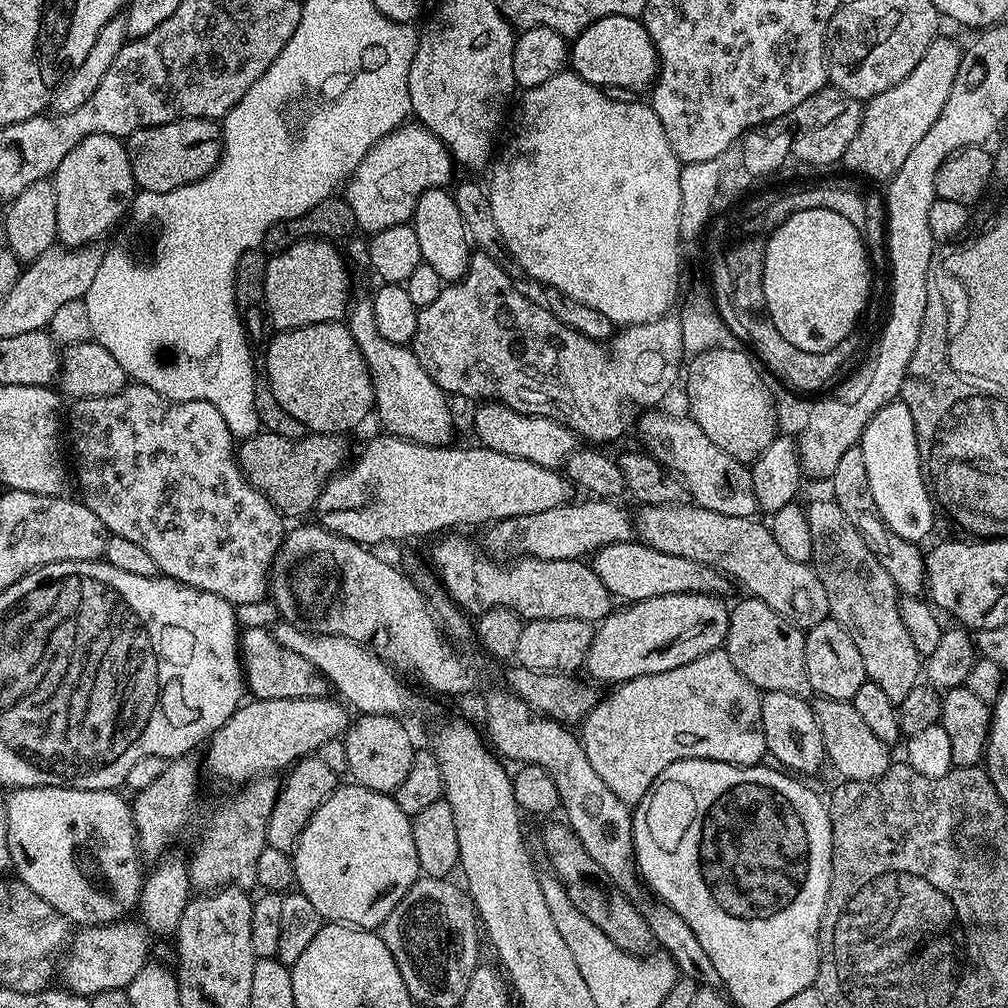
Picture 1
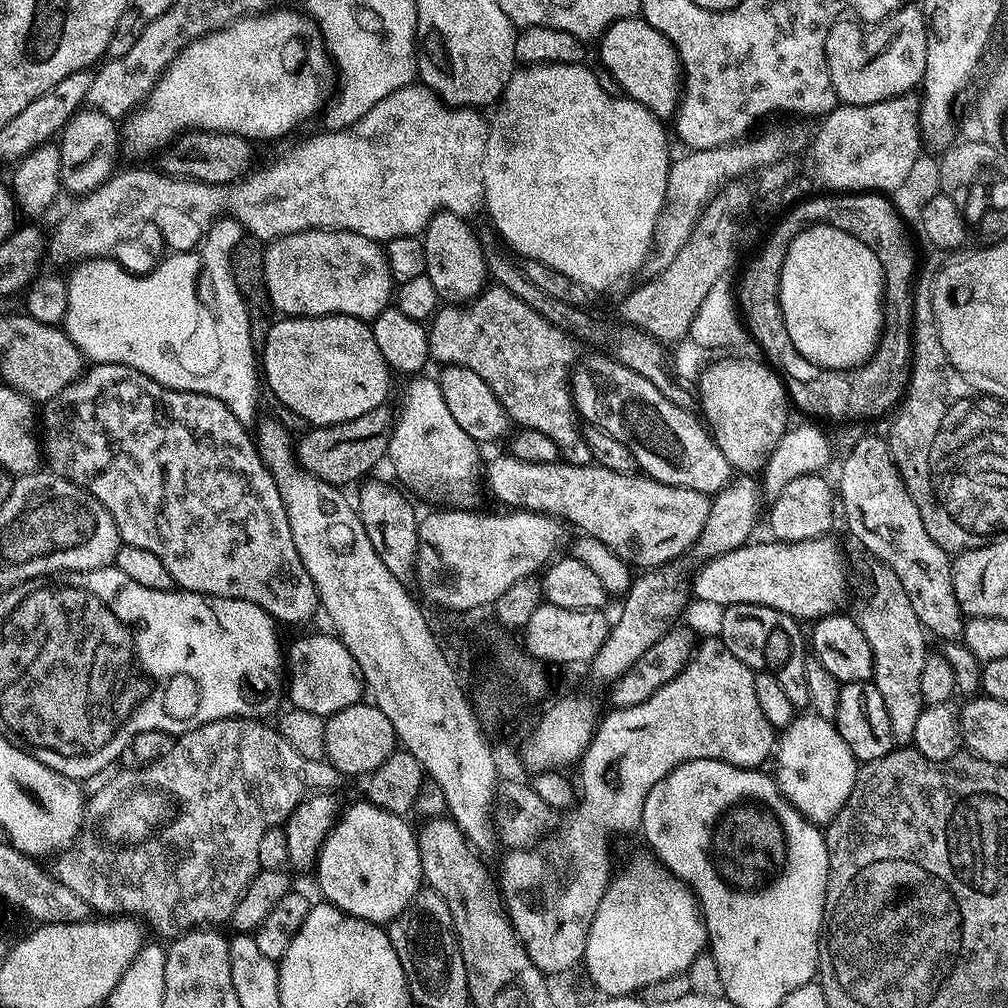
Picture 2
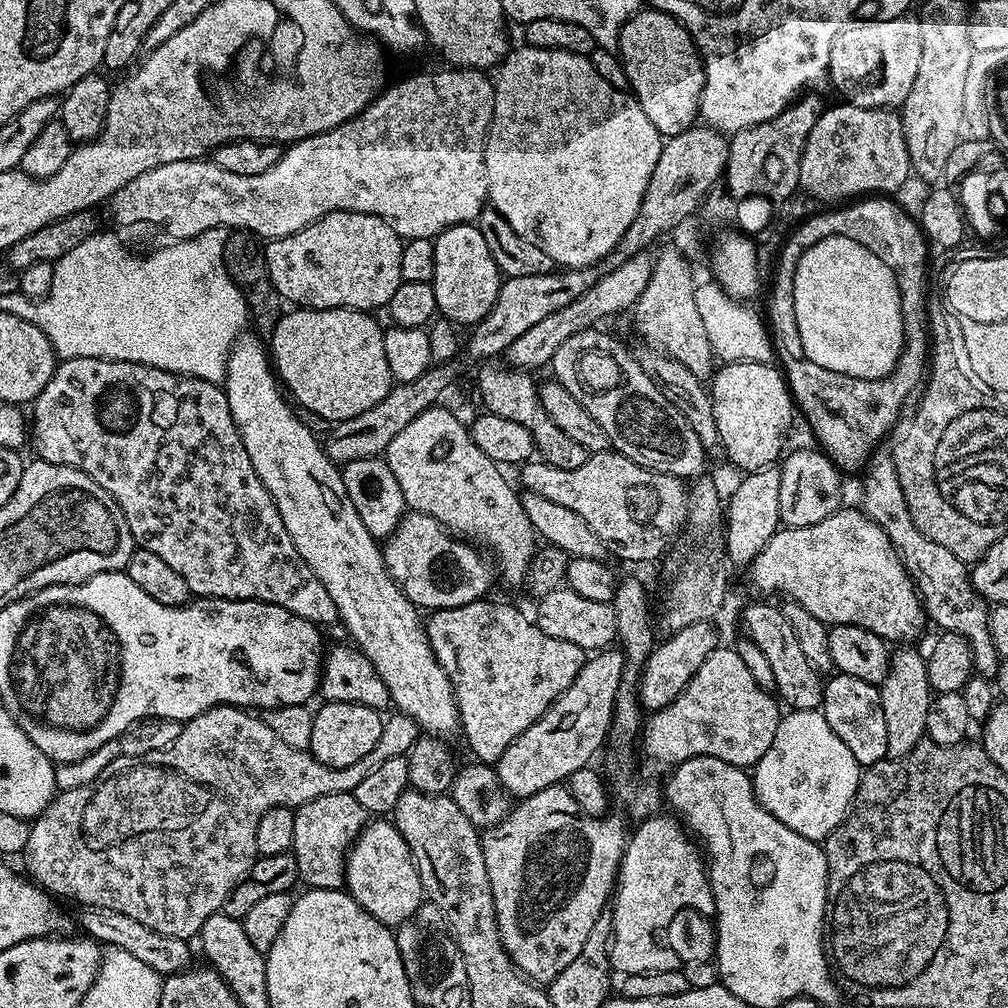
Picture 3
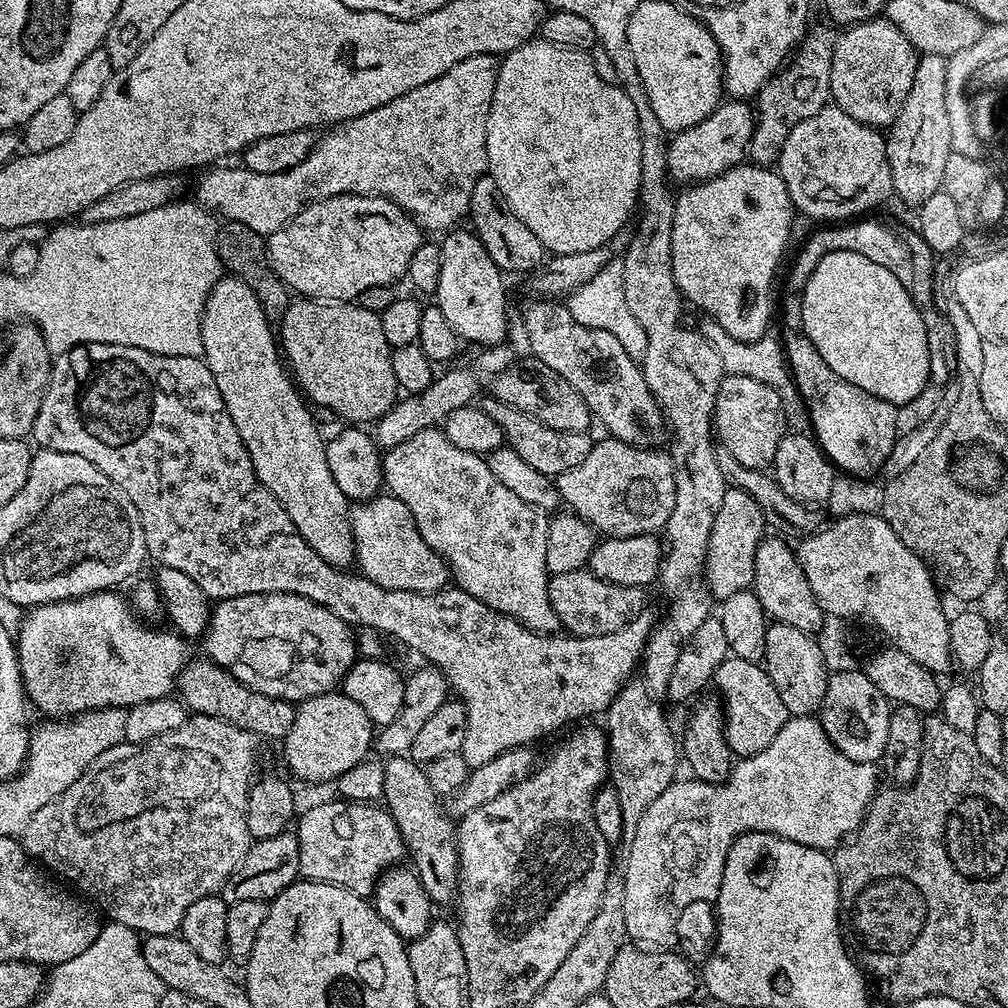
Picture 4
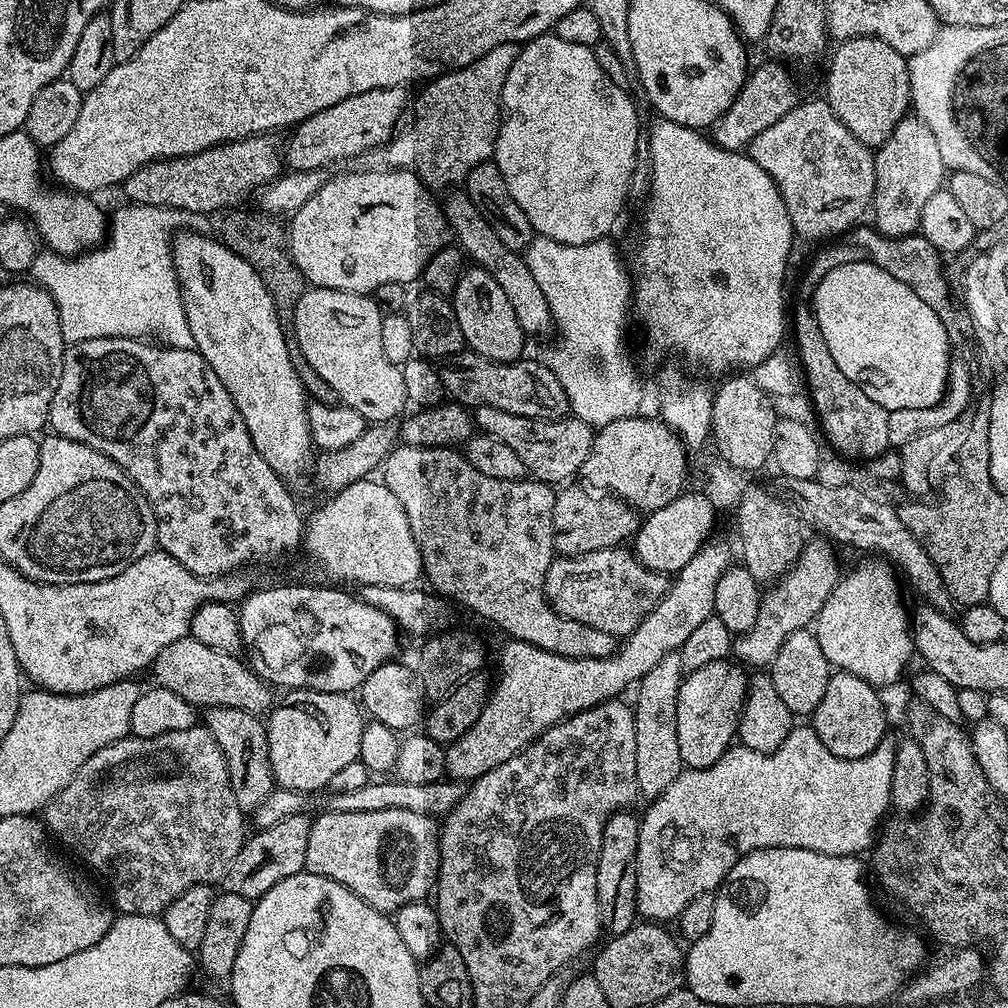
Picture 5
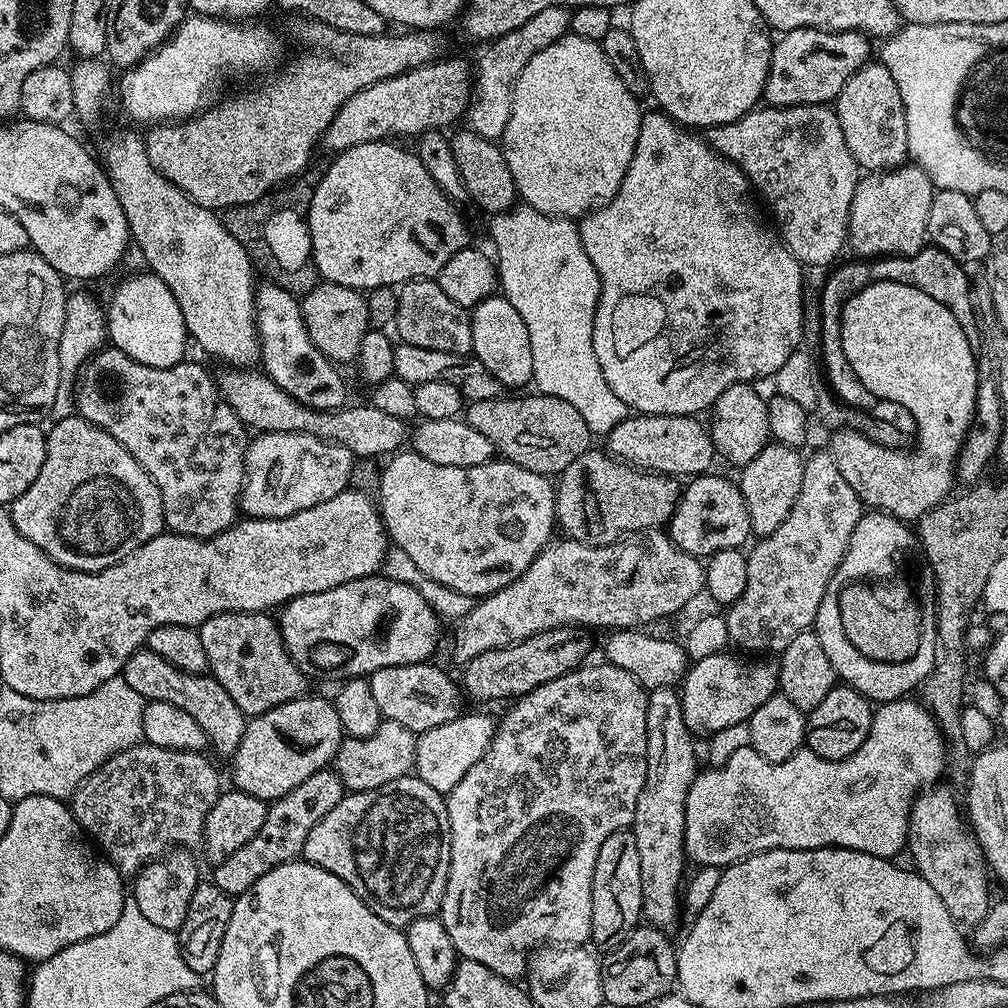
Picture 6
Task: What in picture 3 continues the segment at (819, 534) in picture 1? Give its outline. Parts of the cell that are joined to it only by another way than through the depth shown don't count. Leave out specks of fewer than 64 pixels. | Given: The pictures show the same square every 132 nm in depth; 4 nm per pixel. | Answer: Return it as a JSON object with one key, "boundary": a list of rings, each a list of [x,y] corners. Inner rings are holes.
{"boundary":[[[900,646],[891,653],[886,678],[878,685],[880,705],[886,718],[886,750],[894,760],[902,759],[926,736],[926,714],[930,714],[932,688],[928,685],[928,661],[915,652],[915,647]]]}

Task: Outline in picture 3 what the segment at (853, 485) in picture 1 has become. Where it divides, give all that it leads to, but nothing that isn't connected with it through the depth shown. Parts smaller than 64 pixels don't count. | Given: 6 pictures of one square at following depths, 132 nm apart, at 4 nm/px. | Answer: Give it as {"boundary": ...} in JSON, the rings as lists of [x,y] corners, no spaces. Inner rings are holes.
{"boundary":[[[880,450],[875,453],[874,459],[863,473],[862,481],[864,485],[862,511],[890,538],[894,550],[904,564],[904,569],[916,583],[916,592],[920,596],[920,603],[924,606],[925,617],[931,623],[933,620],[938,626],[937,629],[956,632],[962,638],[966,638],[966,642],[972,648],[973,669],[983,677],[995,677],[1002,657],[990,638],[988,629],[990,605],[974,590],[969,565],[954,554],[950,554],[946,546],[930,542],[930,538],[926,538],[926,534],[922,534],[914,526],[910,510],[906,506],[906,498],[902,494],[902,486],[898,486],[898,474],[887,451]]]}

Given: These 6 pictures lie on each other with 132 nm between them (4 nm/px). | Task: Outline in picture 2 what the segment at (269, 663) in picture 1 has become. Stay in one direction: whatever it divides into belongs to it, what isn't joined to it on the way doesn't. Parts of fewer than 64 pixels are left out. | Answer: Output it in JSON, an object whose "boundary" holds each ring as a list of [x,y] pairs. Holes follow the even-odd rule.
{"boundary":[[[339,635],[300,636],[286,648],[286,696],[292,699],[293,709],[309,711],[325,718],[333,716],[346,706],[361,703],[366,685],[358,662],[346,650]]]}

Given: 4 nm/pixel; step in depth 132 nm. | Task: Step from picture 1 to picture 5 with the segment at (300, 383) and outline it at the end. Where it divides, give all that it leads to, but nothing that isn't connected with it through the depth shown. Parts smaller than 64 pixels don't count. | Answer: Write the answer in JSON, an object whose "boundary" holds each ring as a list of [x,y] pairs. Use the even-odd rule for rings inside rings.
{"boundary":[[[309,287],[298,298],[290,323],[295,347],[300,347],[309,370],[340,399],[337,401],[343,407],[358,410],[372,424],[381,424],[396,420],[409,403],[401,365],[386,358],[382,338],[385,313],[372,300],[363,292]]]}

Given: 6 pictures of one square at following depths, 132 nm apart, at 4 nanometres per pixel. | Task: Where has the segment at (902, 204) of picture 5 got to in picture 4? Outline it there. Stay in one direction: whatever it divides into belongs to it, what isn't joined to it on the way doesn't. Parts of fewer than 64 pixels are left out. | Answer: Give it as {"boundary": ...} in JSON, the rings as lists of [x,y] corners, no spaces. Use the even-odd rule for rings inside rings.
{"boundary":[[[927,54],[919,57],[914,74],[914,86],[910,86],[910,94],[906,98],[898,118],[886,132],[888,161],[890,162],[892,190],[895,199],[905,200],[906,203],[913,204],[913,206],[923,204],[926,198],[930,198],[935,192],[941,191],[946,174],[946,158],[950,158],[953,151],[952,139],[950,138],[950,118],[944,101],[947,69],[948,61],[945,57]]]}

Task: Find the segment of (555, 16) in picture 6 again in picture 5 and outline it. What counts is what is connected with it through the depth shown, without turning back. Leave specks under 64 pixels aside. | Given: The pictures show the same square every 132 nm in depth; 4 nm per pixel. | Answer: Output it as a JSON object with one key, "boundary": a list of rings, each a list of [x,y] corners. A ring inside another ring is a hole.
{"boundary":[[[515,44],[494,46],[470,66],[453,68],[427,81],[419,89],[416,105],[411,105],[412,121],[384,145],[383,163],[389,168],[407,168],[432,190],[463,185],[474,166],[493,159],[502,116],[502,86],[506,86],[506,74],[510,74],[519,53]]]}

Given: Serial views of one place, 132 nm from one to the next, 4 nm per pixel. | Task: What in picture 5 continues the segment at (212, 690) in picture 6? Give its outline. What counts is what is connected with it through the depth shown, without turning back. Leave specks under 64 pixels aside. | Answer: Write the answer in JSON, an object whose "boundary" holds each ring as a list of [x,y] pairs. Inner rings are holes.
{"boundary":[[[210,708],[203,713],[202,724],[214,738],[214,742],[218,742],[222,754],[228,759],[230,786],[234,790],[234,798],[240,811],[245,814],[255,812],[258,805],[270,798],[274,787],[265,721],[259,715],[252,715],[240,709]]]}

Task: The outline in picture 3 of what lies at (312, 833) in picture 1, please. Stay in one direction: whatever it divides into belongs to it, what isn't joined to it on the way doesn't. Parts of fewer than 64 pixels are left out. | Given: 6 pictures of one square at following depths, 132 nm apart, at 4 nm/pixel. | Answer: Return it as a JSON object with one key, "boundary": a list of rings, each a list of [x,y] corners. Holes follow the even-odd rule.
{"boundary":[[[376,818],[365,824],[359,838],[352,843],[348,861],[344,863],[344,883],[348,895],[378,918],[378,922],[398,926],[425,903],[426,893],[402,834],[395,823],[388,821],[387,824],[384,820],[387,819]]]}

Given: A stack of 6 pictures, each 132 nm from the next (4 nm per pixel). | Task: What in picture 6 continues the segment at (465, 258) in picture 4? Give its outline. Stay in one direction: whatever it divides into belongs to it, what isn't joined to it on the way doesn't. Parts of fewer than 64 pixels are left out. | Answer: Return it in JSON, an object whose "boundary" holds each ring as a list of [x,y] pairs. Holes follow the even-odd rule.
{"boundary":[[[502,294],[487,296],[482,303],[471,309],[472,317],[472,350],[475,356],[501,386],[508,390],[520,390],[523,384],[531,385],[534,374],[534,354],[530,354],[530,334],[526,322],[522,322],[518,310]]]}

